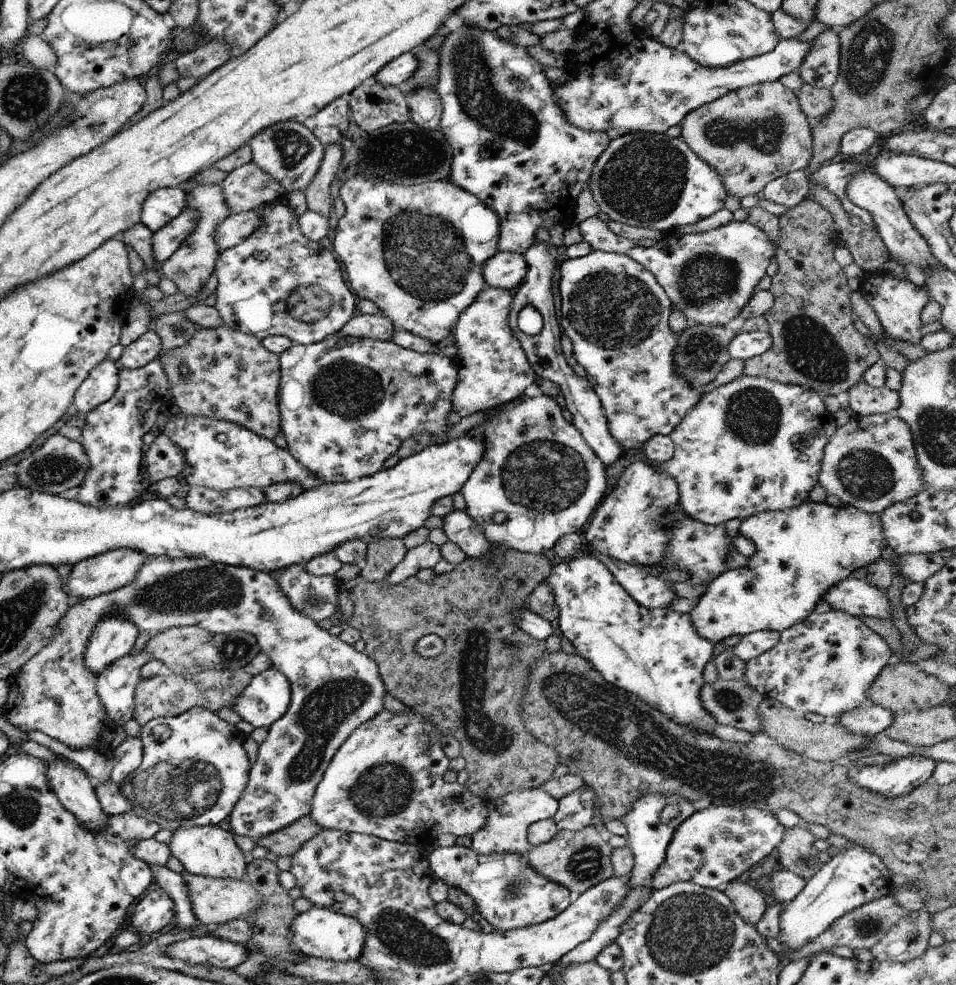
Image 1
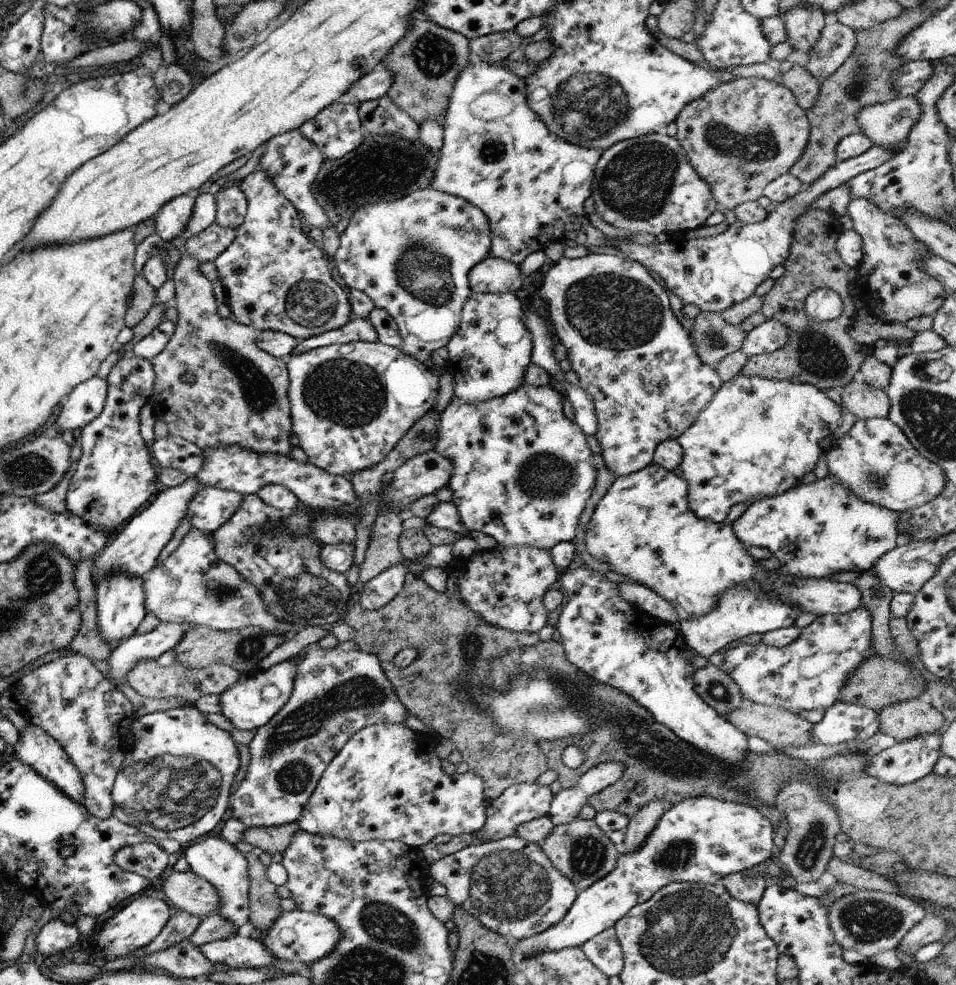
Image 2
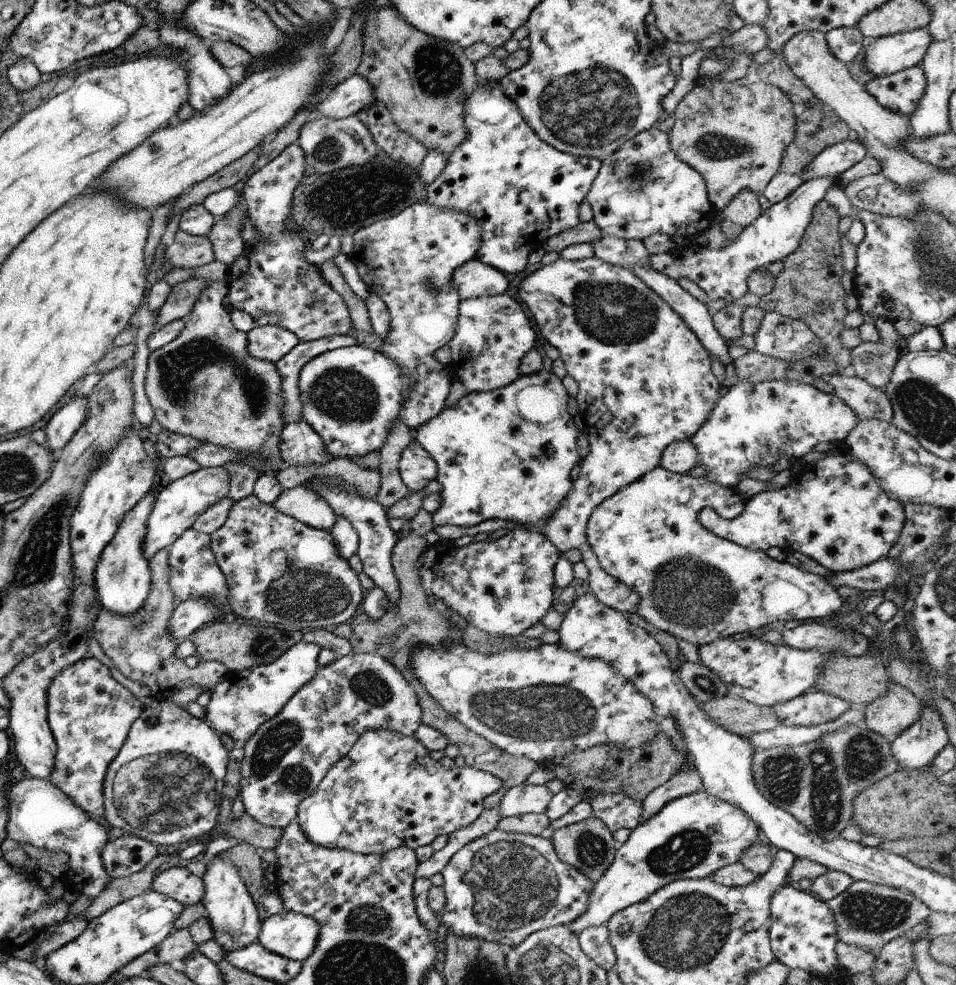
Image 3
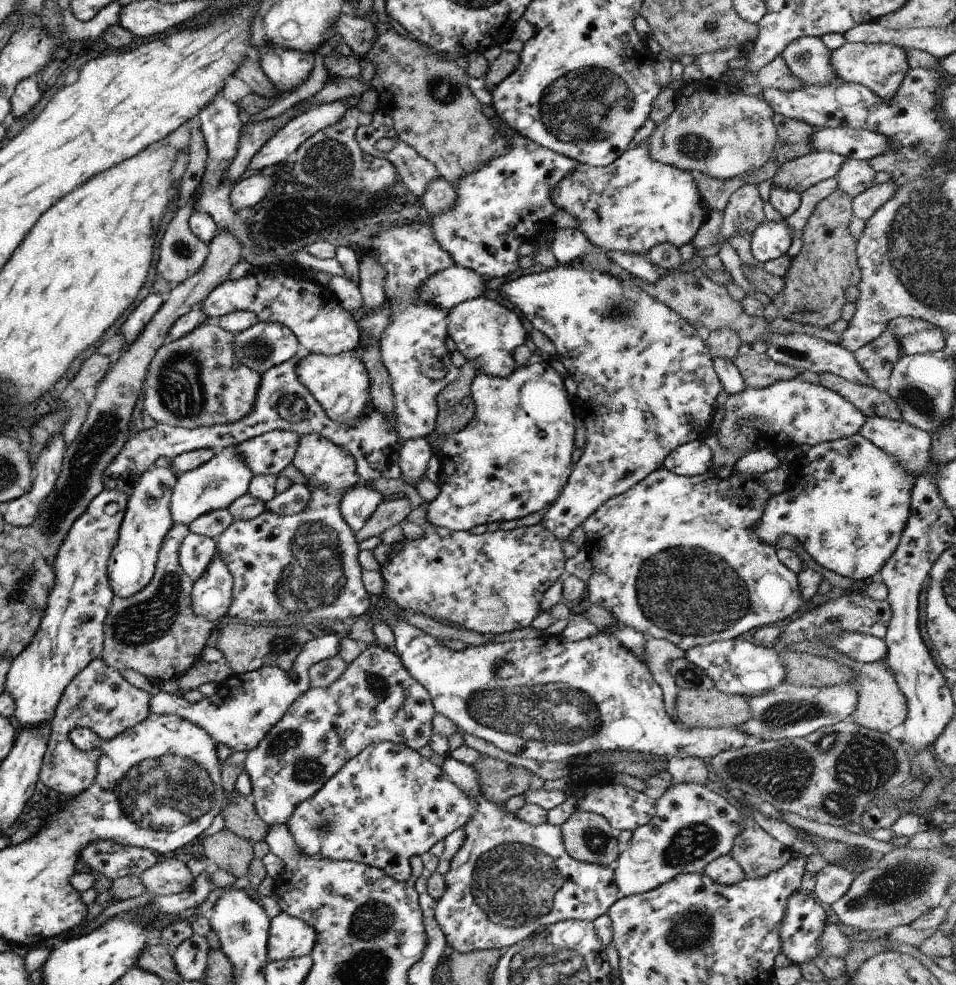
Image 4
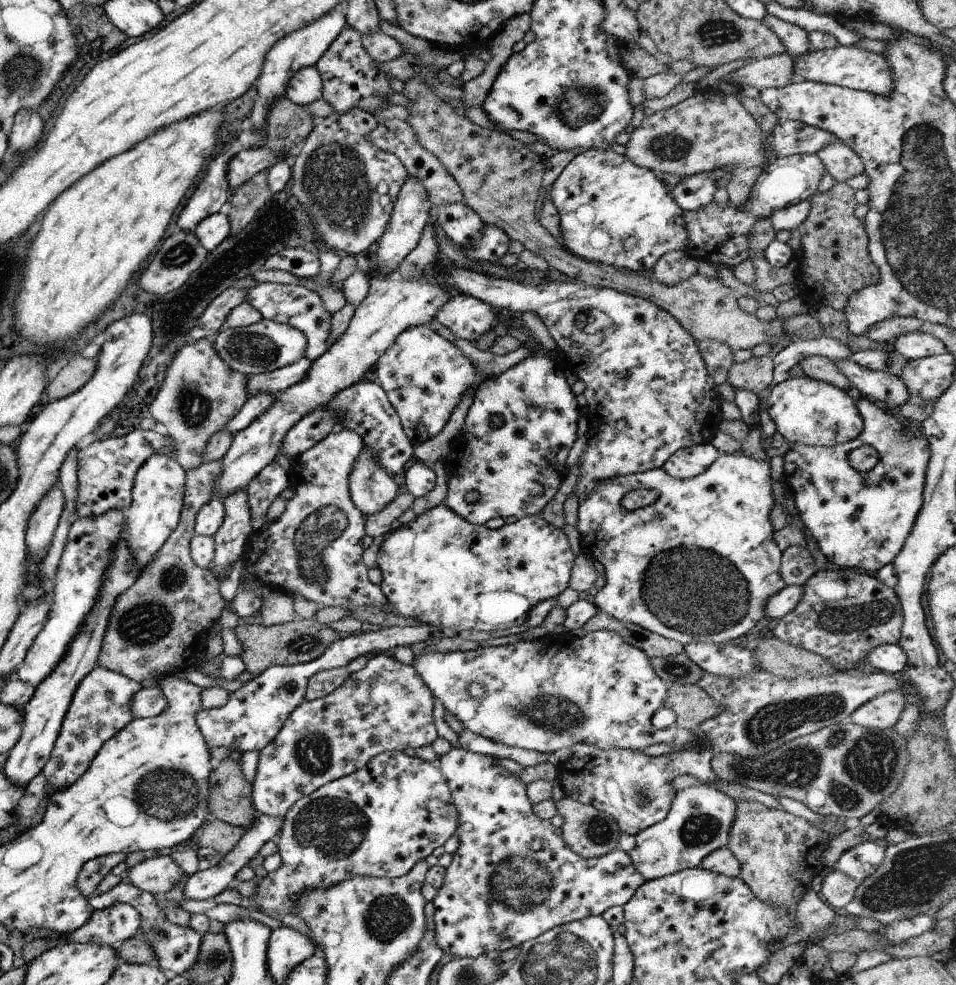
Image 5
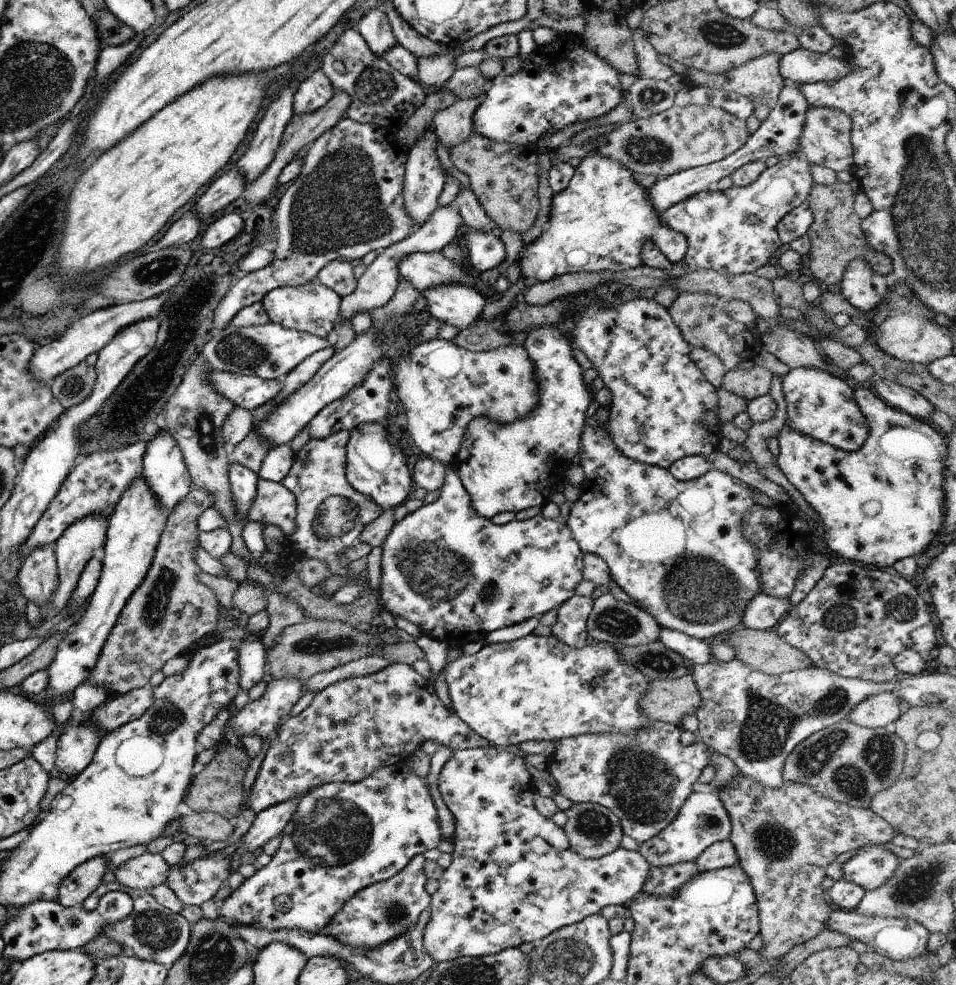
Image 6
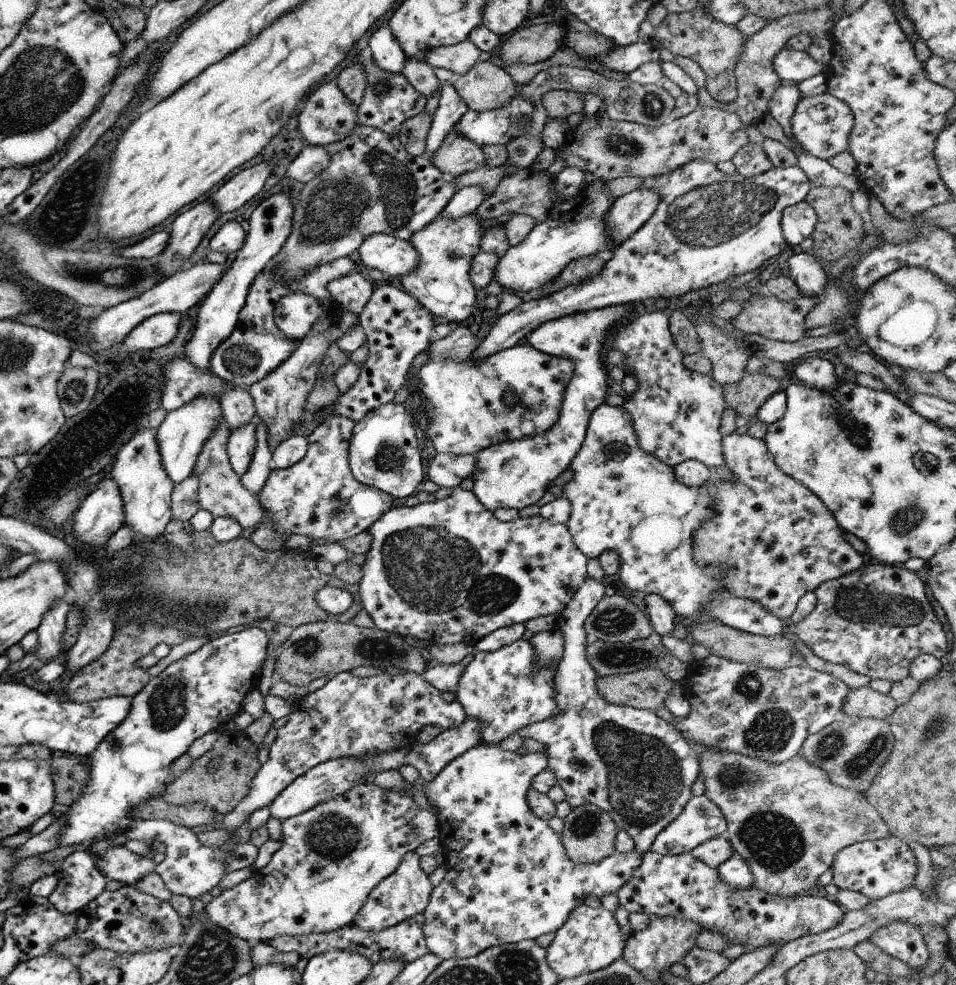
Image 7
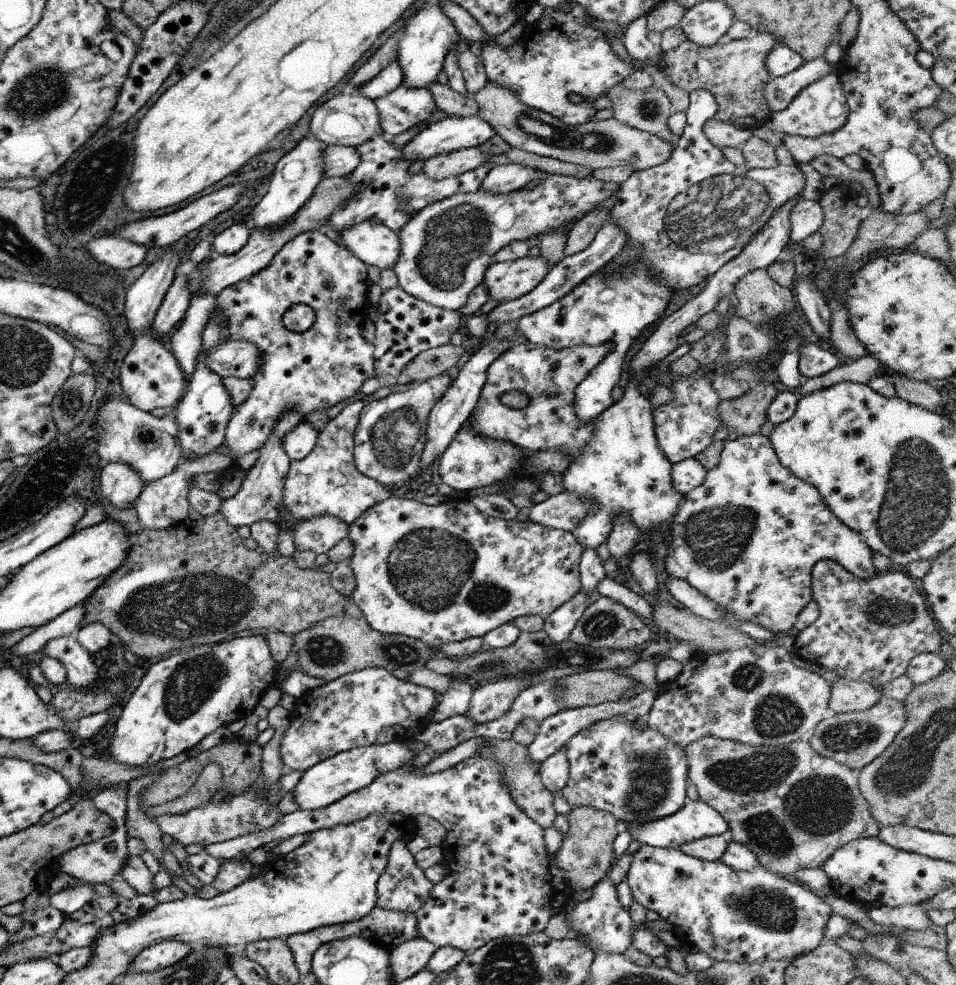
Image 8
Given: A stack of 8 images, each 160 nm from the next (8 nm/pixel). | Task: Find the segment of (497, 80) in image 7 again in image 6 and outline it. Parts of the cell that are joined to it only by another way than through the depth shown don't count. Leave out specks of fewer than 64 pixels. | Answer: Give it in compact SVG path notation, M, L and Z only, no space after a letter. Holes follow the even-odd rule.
M477 67L458 68L449 79L445 80L441 90L449 90L457 96L457 99L467 100L477 94L483 97L489 81L490 79L477 72Z

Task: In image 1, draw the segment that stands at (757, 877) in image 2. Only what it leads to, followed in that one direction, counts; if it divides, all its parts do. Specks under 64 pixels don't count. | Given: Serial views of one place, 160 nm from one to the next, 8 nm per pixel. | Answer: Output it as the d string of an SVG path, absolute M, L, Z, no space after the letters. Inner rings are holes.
M754 880L751 885L745 882L729 882L724 890L725 896L729 898L735 914L743 920L743 924L751 924L755 926L763 912L765 912L764 894L760 883L757 887L753 886Z

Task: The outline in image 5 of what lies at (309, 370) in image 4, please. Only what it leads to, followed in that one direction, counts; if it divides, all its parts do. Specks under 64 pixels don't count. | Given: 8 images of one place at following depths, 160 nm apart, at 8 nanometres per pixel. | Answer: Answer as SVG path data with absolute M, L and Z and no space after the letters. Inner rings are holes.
M303 356L297 362L280 369L258 375L249 375L244 378L246 392L249 395L267 393L275 396L286 388L297 384L297 381L301 380L308 372L310 364L311 361Z

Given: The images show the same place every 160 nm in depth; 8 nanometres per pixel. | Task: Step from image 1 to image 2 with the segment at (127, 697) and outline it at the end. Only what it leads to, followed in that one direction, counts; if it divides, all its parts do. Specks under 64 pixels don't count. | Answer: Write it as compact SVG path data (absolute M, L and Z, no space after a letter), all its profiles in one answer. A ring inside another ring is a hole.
M159 622L156 628L147 634L133 635L129 639L125 639L114 648L110 657L106 660L109 666L109 677L107 680L117 689L117 684L126 684L125 675L129 672L137 662L141 660L155 660L164 652L171 650L183 636L186 626L181 624L173 624L167 622Z

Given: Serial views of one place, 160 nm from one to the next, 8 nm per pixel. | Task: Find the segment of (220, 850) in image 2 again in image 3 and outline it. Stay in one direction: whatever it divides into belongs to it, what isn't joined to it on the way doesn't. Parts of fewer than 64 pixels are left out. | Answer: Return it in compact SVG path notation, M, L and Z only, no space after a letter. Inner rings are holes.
M215 854L205 865L201 880L204 894L200 902L203 904L203 908L207 912L207 919L211 924L212 940L221 947L223 952L232 952L251 942L256 942L262 921L259 920L256 904L249 896L249 892L239 877L239 872L232 862L223 860L223 858L219 858L219 854Z

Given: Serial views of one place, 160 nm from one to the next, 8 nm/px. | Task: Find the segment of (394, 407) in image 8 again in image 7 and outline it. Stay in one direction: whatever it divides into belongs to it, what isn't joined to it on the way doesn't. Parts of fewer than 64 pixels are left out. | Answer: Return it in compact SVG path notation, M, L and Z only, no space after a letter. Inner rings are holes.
M391 400L373 410L369 410L361 420L354 424L348 446L348 467L353 478L361 484L374 486L390 494L393 498L405 498L406 496L414 495L415 488L423 480L423 466L421 466L420 450L415 439L410 408L411 406L404 403L395 404Z

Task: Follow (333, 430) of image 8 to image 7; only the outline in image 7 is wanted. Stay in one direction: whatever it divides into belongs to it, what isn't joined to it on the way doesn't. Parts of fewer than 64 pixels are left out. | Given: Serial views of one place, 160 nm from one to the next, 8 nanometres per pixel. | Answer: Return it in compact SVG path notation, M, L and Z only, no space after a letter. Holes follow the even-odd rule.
M335 415L321 421L307 436L305 456L284 469L271 469L261 490L256 494L257 502L272 523L271 530L285 542L291 534L307 535L311 538L323 537L329 542L342 541L360 532L377 520L381 513L392 507L393 497L374 486L357 482L348 467L348 446L354 427L354 420L343 415Z

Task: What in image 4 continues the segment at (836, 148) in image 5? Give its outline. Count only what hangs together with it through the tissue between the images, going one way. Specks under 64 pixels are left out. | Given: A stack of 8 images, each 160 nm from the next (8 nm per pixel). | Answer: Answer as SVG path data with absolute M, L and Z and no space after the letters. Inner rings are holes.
M846 158L836 172L839 189L854 197L872 184L875 171L863 159Z

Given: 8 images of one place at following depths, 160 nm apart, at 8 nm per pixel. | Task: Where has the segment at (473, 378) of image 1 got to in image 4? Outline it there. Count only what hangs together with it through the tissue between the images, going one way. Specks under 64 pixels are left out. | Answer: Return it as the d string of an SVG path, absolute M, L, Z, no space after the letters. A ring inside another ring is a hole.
M475 297L466 301L461 301L457 306L453 306L446 312L446 334L453 340L456 350L463 354L464 360L472 360L476 364L476 374L485 373L494 377L507 376L516 366L516 362L511 356L511 351L525 340L526 331L520 321L520 315L515 314L511 307L506 308L503 304L495 300Z

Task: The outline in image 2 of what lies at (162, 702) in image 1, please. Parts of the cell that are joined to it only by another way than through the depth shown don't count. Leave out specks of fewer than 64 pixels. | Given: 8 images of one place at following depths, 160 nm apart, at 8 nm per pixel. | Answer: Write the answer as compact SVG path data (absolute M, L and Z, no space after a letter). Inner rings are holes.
M141 660L137 662L129 672L126 672L125 680L133 691L138 695L151 698L183 698L183 707L193 707L195 701L205 694L219 695L225 692L227 688L231 688L237 680L239 680L239 672L233 668L224 666L223 664L211 664L201 669L190 669L185 665L181 665L177 661L169 666L158 666L155 660Z

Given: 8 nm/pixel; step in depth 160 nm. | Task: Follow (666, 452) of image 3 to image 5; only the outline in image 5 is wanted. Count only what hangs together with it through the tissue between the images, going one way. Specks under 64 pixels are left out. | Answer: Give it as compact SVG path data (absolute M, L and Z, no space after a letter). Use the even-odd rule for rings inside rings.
M709 442L676 450L662 464L662 469L676 479L688 479L709 468L718 457L718 450Z

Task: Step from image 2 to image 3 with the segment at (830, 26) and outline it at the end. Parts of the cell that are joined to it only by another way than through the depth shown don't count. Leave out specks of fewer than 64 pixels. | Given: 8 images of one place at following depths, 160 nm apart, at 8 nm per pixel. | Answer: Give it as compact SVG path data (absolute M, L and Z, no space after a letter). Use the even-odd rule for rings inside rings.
M855 26L835 28L824 35L831 55L845 65L859 57L862 39L861 32Z

